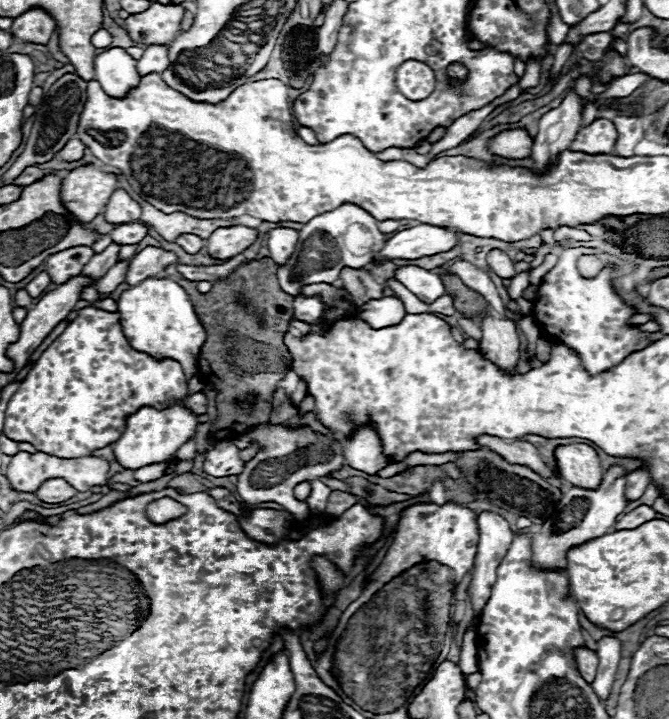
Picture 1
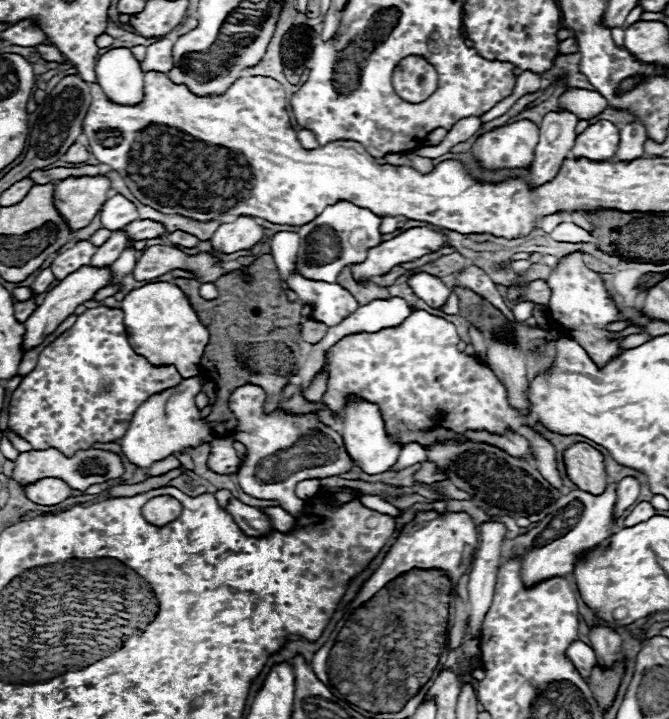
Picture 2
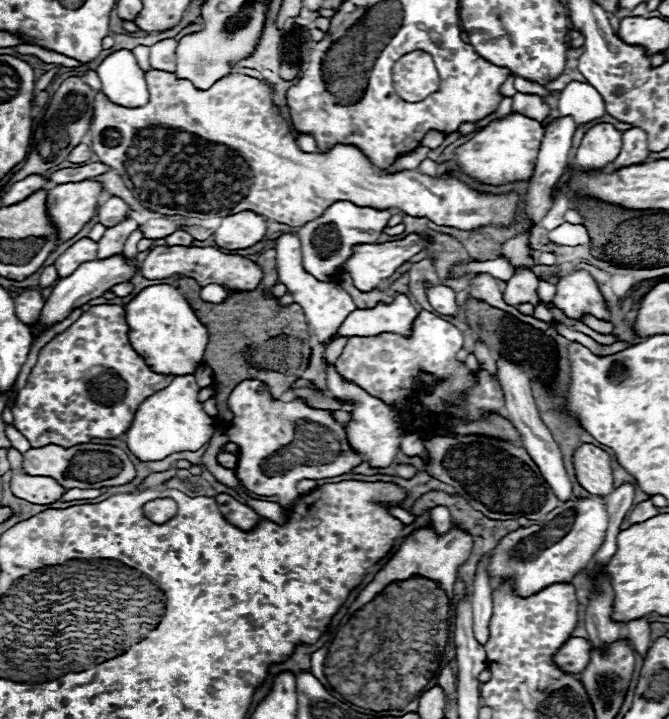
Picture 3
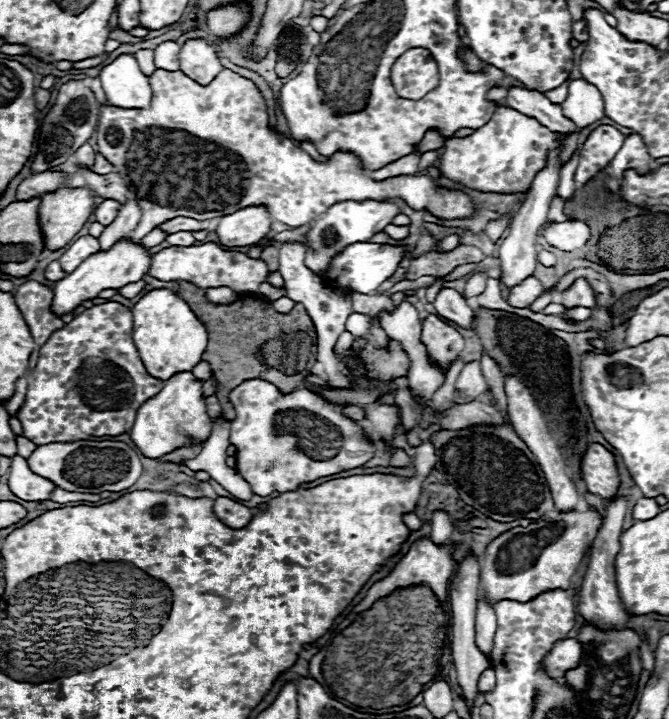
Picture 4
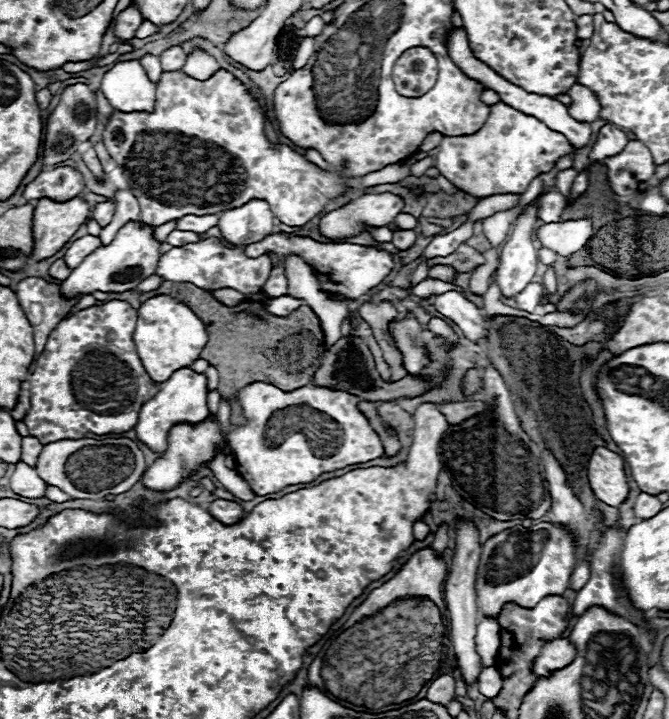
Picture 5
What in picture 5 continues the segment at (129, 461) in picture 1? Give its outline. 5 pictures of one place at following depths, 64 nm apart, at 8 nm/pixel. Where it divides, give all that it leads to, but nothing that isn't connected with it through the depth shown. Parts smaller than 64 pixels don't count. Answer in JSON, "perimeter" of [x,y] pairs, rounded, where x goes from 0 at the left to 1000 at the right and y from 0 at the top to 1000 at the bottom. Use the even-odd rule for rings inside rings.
{"perimeter":[[[287,512],[263,515],[248,531],[239,534],[239,545],[209,567],[206,590],[200,592],[206,612],[215,615],[230,629],[245,629],[251,598],[260,590],[266,590],[272,584],[278,584],[284,590],[296,590],[296,584],[308,584],[308,579],[314,576],[308,548],[311,548],[311,529],[305,520],[296,520]]]}

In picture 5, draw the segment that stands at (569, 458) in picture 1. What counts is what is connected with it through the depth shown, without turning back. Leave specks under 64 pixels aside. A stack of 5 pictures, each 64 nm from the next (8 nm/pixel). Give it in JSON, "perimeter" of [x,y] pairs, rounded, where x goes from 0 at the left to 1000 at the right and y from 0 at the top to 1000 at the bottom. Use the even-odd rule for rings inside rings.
{"perimeter":[[[894,620],[882,637],[879,668],[891,693],[909,704],[927,704],[942,687],[930,637],[903,620]]]}

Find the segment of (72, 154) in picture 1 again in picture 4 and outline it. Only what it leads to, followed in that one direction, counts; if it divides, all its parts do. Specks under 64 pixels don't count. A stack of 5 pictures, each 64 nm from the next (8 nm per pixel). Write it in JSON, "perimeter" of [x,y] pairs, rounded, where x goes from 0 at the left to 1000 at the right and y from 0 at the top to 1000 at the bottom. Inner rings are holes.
{"perimeter":[[[126,200],[117,211],[114,211],[114,217],[117,217],[117,225],[120,228],[126,228],[126,231],[141,231],[141,206],[135,203],[135,200]]]}

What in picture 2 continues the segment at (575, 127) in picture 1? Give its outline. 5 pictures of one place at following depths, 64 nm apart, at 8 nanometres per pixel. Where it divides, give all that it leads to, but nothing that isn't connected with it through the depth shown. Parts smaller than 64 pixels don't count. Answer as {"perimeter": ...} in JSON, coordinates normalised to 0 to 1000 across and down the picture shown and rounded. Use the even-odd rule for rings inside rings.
{"perimeter":[[[825,156],[813,161],[798,228],[792,236],[795,259],[810,259],[834,242],[840,225],[858,203],[861,172],[864,164],[855,156]]]}

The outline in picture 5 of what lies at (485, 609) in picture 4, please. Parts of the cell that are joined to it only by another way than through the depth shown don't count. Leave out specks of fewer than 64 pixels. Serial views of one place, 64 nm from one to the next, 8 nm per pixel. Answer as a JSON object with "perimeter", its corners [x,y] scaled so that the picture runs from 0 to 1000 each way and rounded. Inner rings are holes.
{"perimeter":[[[720,860],[712,876],[712,907],[717,912],[720,929],[738,926],[747,901],[747,868],[732,860]]]}

